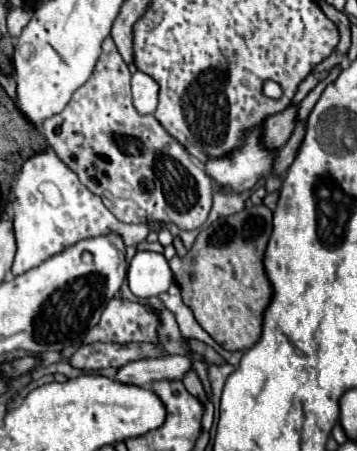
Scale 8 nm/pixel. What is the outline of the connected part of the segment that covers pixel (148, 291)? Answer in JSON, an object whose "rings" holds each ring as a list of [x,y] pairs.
{"rings":[[[137,252],[127,270],[129,288],[137,298],[151,298],[167,292],[173,284],[169,262],[159,252]]]}

